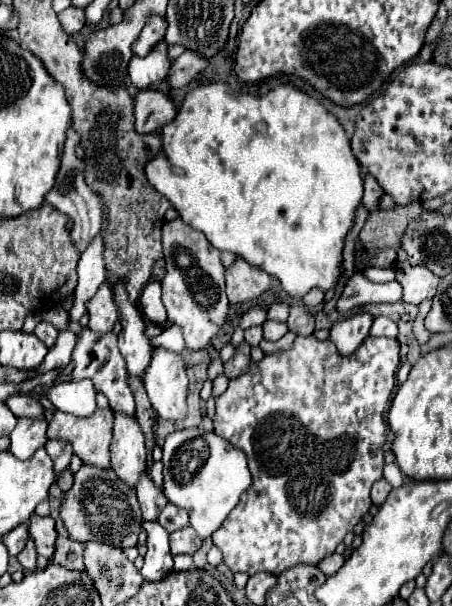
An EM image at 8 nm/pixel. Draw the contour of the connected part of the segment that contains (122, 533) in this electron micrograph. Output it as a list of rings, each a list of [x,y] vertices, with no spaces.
[[[83,465],[75,473],[75,483],[67,491],[65,501],[61,505],[61,519],[71,539],[79,543],[97,541],[121,549],[137,545],[143,521],[139,513],[139,503],[135,499],[135,491],[125,481],[121,481],[113,469],[95,469],[91,465]]]

